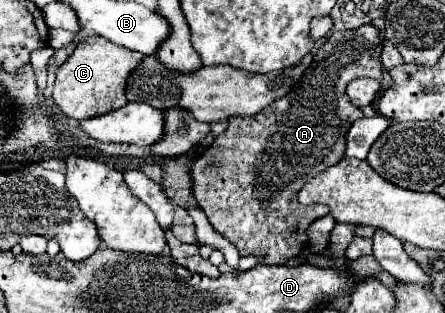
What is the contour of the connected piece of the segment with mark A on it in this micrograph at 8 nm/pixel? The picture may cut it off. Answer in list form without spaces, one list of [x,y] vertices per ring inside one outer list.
[[[362,25],[362,27],[354,29],[354,31],[348,31],[348,29],[344,29],[344,31],[334,31],[334,33],[326,39],[326,43],[322,43],[320,49],[314,53],[312,65],[310,65],[308,71],[300,77],[300,81],[296,83],[296,87],[294,87],[290,93],[286,93],[286,97],[272,101],[272,105],[268,105],[268,107],[266,107],[264,111],[260,111],[256,117],[230,117],[230,119],[228,119],[228,127],[226,127],[226,129],[214,139],[214,143],[192,163],[192,169],[190,169],[190,175],[192,175],[192,193],[194,193],[196,201],[198,201],[198,207],[206,213],[210,225],[212,225],[220,235],[224,235],[224,237],[240,251],[242,257],[248,257],[248,255],[264,255],[264,259],[262,259],[264,265],[284,265],[288,259],[296,257],[300,251],[306,249],[306,245],[308,245],[308,227],[310,227],[316,219],[326,217],[326,215],[328,215],[328,207],[326,207],[326,205],[310,205],[310,207],[300,205],[298,199],[296,199],[296,195],[298,195],[298,191],[308,183],[308,179],[316,177],[320,171],[328,169],[330,165],[336,165],[336,163],[344,157],[346,133],[348,133],[348,129],[350,129],[350,123],[354,123],[356,119],[364,117],[362,111],[350,103],[350,99],[348,99],[348,95],[346,95],[346,85],[348,85],[352,79],[356,79],[356,77],[372,77],[372,79],[378,79],[378,81],[382,79],[380,45],[382,45],[382,39],[380,39],[380,35],[378,35],[378,29],[372,27],[372,25]]]

